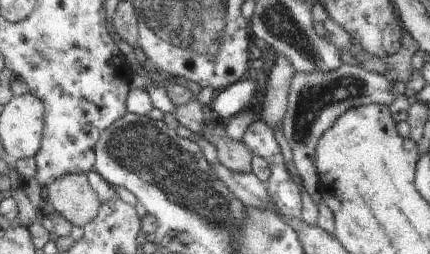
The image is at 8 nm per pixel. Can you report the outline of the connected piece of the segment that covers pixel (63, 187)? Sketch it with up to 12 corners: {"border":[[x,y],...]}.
{"border":[[85,175],[43,187],[44,200],[74,226],[98,214],[100,200]]}

